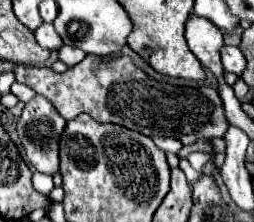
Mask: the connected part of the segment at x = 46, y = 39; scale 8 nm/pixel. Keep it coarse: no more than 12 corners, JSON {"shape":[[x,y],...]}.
{"shape":[[45,22],[37,28],[35,38],[47,50],[63,46],[53,24]]}

